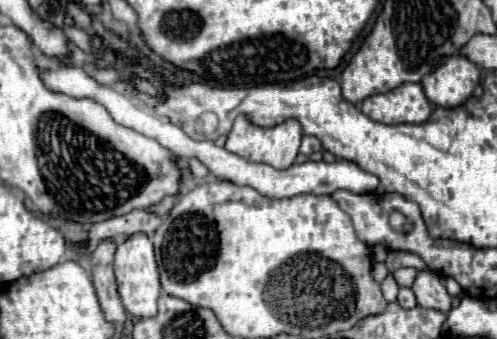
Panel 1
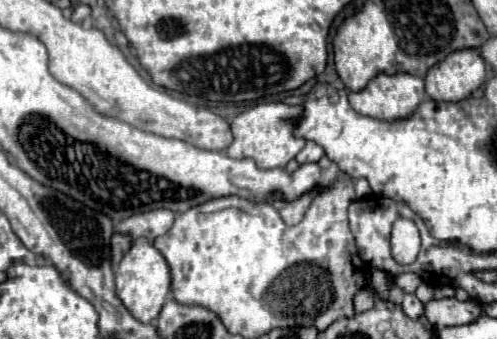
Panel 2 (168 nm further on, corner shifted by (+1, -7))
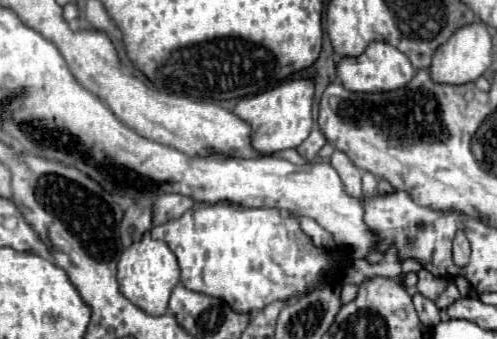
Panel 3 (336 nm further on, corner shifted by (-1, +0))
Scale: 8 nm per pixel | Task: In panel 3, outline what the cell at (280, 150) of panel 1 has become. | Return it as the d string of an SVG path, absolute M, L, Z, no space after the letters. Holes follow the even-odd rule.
M291 80L273 90L243 98L235 106L235 114L251 126L251 146L261 154L277 154L297 148L313 130L313 84L309 80Z

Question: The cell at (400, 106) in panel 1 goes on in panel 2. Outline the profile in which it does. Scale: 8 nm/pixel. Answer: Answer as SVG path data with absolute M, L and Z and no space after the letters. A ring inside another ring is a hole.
M397 73L397 75L375 75L365 85L365 91L349 93L349 103L353 103L353 109L357 113L361 113L361 115L369 115L369 117L375 117L375 119L393 121L393 119L409 117L413 113L413 109L425 97L427 95L425 95L425 87L423 87L423 79L421 77L409 75L409 73Z

